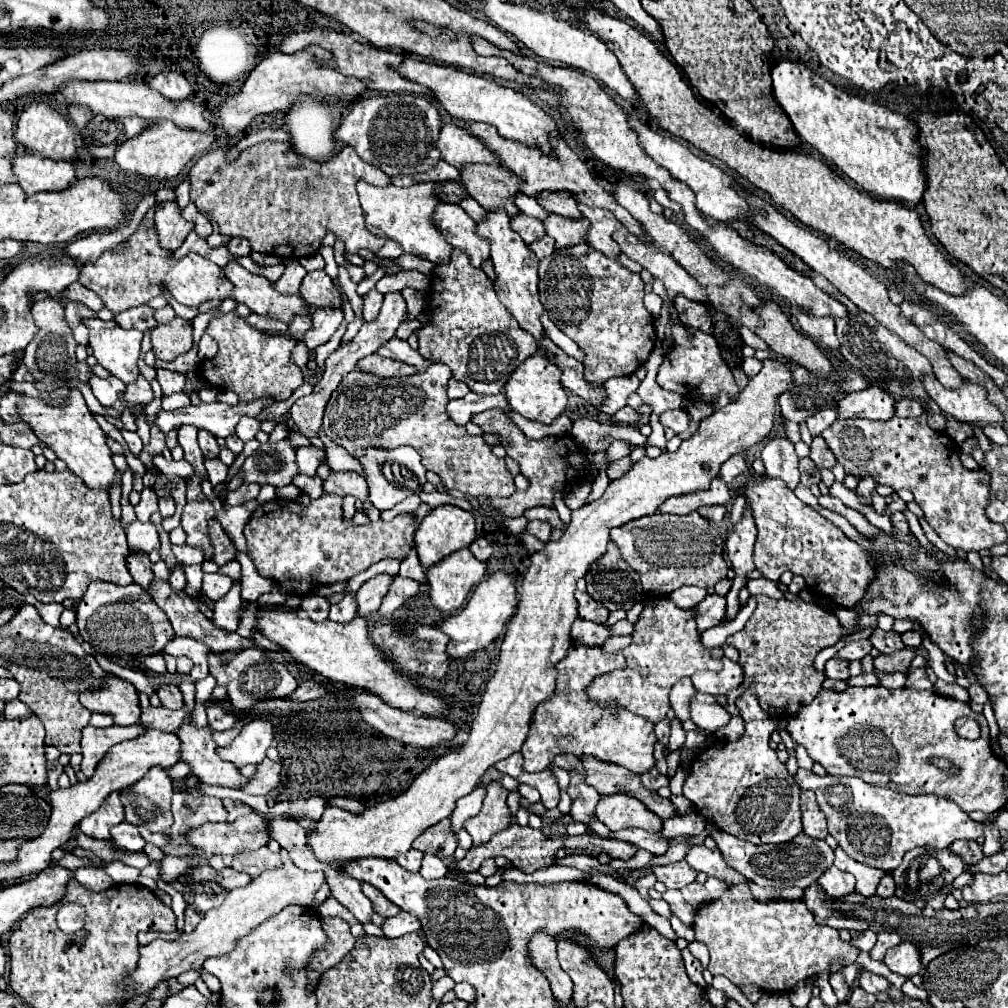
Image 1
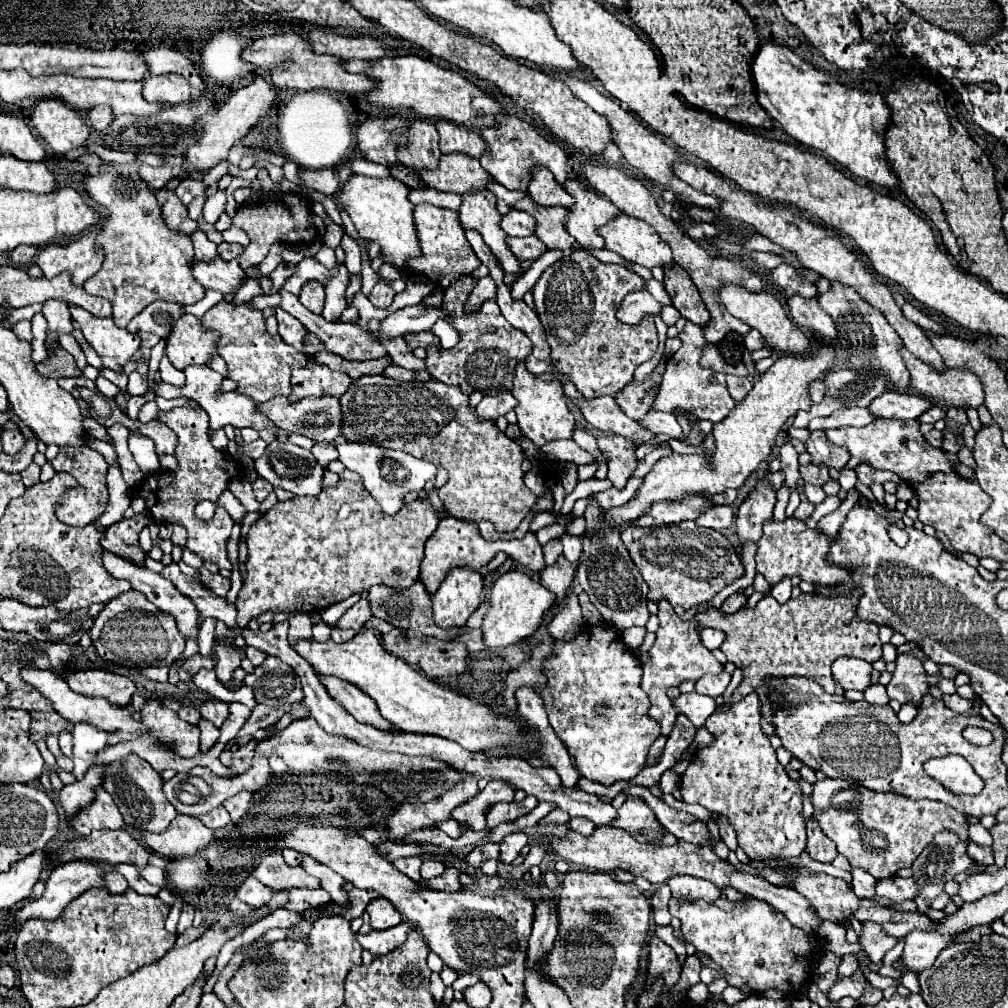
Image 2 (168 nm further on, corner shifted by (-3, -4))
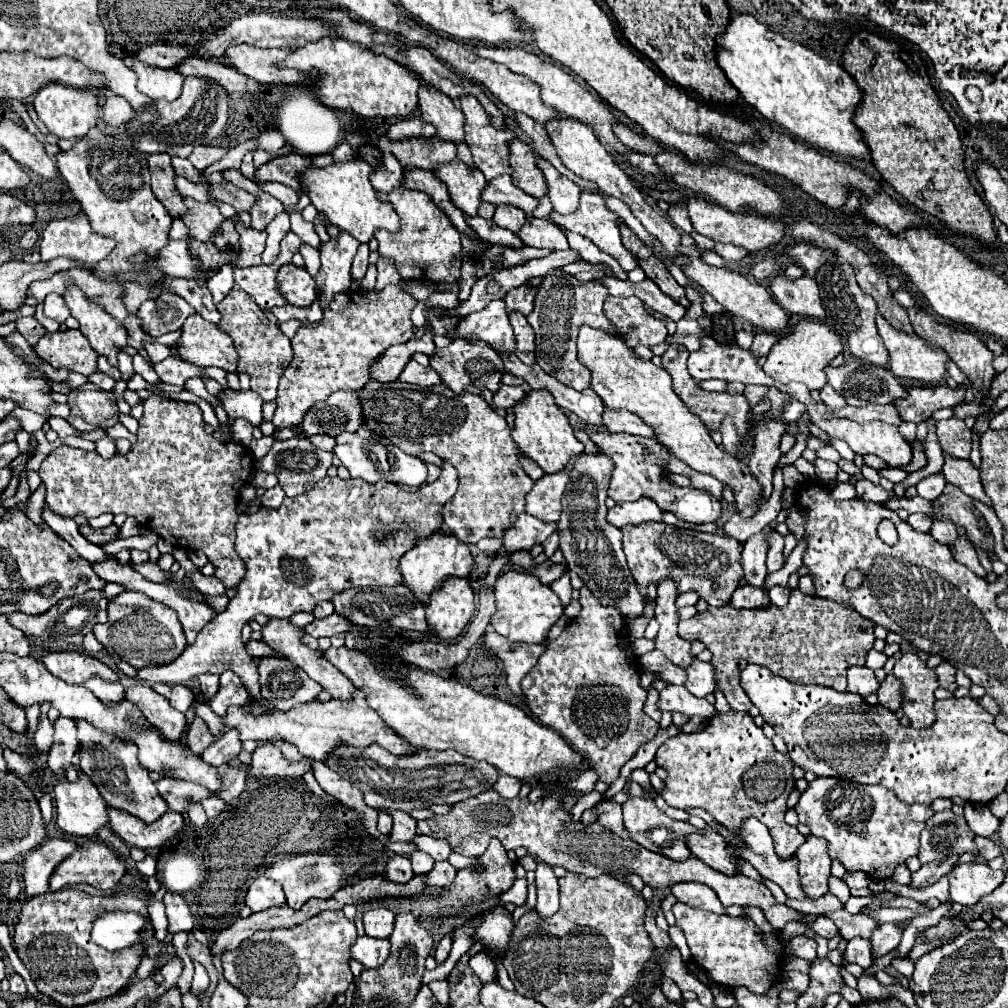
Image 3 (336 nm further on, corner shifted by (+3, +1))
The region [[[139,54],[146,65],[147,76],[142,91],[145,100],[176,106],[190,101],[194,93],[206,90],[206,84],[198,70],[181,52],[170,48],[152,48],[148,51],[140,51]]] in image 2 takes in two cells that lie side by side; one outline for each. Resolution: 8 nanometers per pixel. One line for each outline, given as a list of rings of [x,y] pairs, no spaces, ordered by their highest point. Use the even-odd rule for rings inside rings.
[[[152,48],[148,51],[140,51],[139,54],[146,65],[147,75],[177,73],[187,79],[193,93],[206,90],[206,84],[198,70],[181,52],[170,48]]]
[[[177,73],[148,74],[144,79],[143,98],[150,102],[162,102],[169,106],[187,103],[194,97],[185,77]]]

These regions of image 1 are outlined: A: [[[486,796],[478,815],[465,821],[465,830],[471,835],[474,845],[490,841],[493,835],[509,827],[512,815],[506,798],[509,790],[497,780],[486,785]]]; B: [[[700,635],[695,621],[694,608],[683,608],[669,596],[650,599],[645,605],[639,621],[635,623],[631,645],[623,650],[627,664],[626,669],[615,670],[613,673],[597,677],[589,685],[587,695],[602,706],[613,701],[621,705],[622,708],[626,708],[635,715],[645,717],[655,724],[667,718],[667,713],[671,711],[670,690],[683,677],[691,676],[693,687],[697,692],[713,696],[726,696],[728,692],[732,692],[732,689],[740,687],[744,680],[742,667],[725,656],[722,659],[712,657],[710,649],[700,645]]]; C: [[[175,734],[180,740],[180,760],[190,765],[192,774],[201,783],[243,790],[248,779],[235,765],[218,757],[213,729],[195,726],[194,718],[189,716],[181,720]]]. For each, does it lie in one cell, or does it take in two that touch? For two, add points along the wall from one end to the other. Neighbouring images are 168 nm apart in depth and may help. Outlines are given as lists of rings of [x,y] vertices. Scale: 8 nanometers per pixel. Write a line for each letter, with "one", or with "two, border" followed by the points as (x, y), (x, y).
A: one
B: two, border (721, 659), (722, 666), (717, 670), (699, 670), (691, 676)
C: one

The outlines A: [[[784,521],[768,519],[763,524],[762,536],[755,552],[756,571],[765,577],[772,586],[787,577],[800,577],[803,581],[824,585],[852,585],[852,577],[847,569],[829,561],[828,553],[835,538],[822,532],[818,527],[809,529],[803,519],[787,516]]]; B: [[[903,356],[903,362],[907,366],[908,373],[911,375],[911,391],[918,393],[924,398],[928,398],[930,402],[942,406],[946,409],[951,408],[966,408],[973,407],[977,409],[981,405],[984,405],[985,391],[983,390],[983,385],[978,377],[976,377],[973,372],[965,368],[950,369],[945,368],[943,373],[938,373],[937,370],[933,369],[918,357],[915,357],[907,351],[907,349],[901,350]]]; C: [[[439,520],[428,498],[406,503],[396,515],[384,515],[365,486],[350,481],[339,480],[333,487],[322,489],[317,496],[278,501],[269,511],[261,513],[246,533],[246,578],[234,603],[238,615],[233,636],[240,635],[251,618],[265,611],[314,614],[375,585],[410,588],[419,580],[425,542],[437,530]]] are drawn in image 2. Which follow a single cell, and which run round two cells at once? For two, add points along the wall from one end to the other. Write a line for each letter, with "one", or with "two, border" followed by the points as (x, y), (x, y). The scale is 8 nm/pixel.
A: one
B: one
C: one

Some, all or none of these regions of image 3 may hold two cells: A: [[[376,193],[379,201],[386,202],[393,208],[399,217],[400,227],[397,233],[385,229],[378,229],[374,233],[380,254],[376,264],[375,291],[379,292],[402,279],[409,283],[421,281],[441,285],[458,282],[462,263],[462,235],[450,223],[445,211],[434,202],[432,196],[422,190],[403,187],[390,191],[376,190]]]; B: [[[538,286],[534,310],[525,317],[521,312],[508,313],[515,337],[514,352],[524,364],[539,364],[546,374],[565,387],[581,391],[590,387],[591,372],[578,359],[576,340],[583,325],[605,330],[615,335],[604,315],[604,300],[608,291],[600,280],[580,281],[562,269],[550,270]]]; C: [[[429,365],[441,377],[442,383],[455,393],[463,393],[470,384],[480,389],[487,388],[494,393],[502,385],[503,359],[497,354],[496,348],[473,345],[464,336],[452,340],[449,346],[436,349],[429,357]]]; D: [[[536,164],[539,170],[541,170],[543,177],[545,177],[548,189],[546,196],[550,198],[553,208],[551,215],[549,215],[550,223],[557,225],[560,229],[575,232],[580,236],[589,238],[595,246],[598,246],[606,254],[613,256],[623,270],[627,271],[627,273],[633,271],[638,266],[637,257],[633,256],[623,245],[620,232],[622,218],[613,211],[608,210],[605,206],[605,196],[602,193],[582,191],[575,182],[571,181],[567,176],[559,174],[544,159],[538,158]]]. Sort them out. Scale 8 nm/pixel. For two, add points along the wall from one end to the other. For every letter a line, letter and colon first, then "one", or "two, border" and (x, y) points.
A: two, border (380, 257), (390, 258), (402, 278)
B: two, border (527, 317), (526, 320), (534, 333), (536, 363)
C: one
D: two, border (582, 191), (574, 211), (566, 214), (553, 211)

